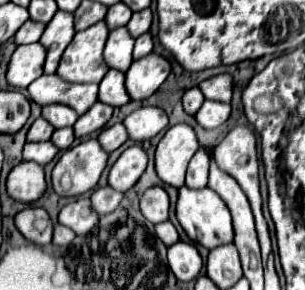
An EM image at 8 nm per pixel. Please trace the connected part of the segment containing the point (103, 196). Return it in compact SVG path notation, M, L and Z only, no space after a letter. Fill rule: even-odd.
M100 187L90 195L90 203L98 215L106 215L106 213L114 211L118 207L120 199L122 199L122 193L114 191L110 187Z

